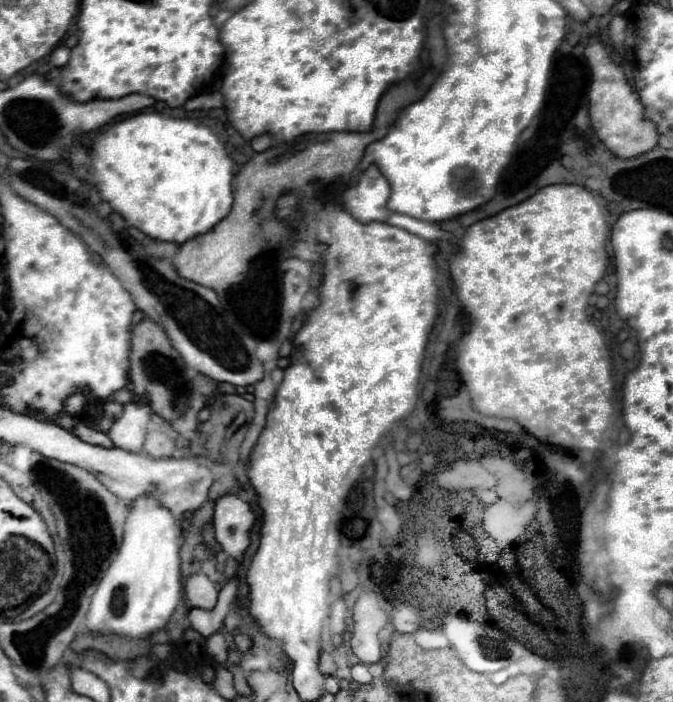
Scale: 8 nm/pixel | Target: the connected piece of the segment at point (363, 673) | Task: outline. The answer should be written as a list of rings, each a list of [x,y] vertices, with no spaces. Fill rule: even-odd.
[[[356,664],[352,668],[352,678],[358,684],[370,684],[372,682],[372,674],[370,674],[370,670],[368,670],[366,664]]]

